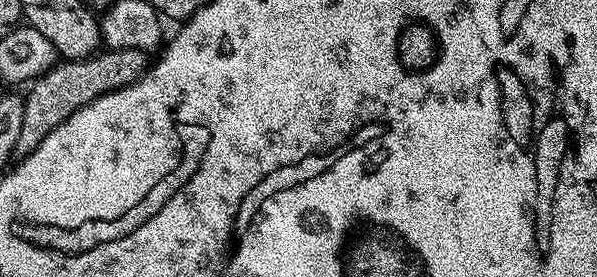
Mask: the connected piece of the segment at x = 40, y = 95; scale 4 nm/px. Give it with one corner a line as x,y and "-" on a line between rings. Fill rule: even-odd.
106,49
92,58
58,61
42,78
33,79
33,91
24,95
23,128
19,128
16,153
21,156
30,154
53,129
68,120
76,110
91,104
91,100
107,92
139,80
150,65
150,55
143,50

